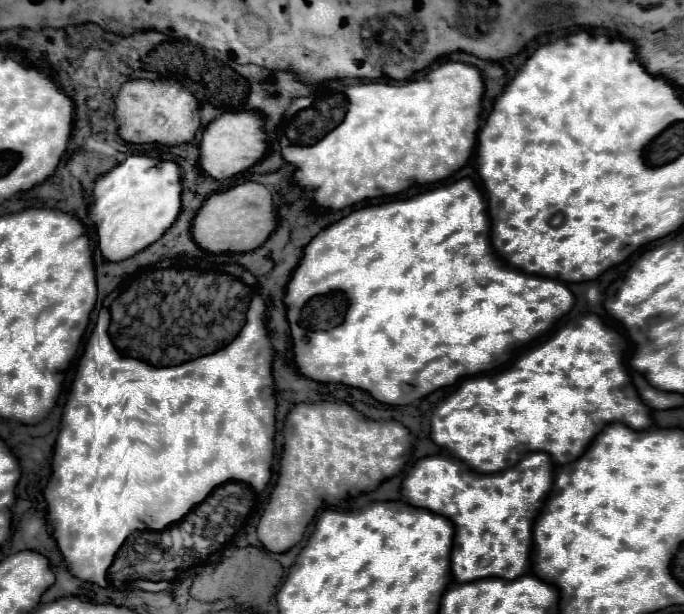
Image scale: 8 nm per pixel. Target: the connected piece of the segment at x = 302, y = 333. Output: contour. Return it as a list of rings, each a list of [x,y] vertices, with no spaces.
[[[461,179],[453,185],[429,189],[407,201],[391,201],[391,203],[379,203],[379,205],[357,209],[347,217],[343,217],[341,221],[329,225],[325,231],[315,235],[305,247],[303,257],[287,283],[283,303],[287,307],[287,321],[289,321],[291,341],[295,351],[293,363],[299,375],[321,383],[343,383],[343,385],[363,389],[369,395],[373,395],[379,403],[385,403],[385,405],[409,405],[413,403],[413,395],[415,399],[421,399],[445,385],[447,387],[455,385],[459,377],[465,379],[465,377],[501,369],[521,343],[527,343],[539,333],[549,331],[555,319],[563,317],[573,307],[573,295],[561,281],[527,275],[527,273],[523,275],[521,271],[511,267],[505,269],[503,261],[497,255],[493,255],[493,249],[489,243],[489,217],[487,217],[485,199],[479,187],[475,187],[471,179]]]

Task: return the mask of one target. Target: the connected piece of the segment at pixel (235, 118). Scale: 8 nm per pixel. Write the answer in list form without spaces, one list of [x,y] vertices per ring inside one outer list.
[[[255,111],[223,113],[203,131],[197,163],[201,163],[201,171],[205,171],[205,175],[209,175],[211,179],[225,181],[251,167],[255,161],[263,157],[263,153],[265,153],[265,133],[261,115]]]

